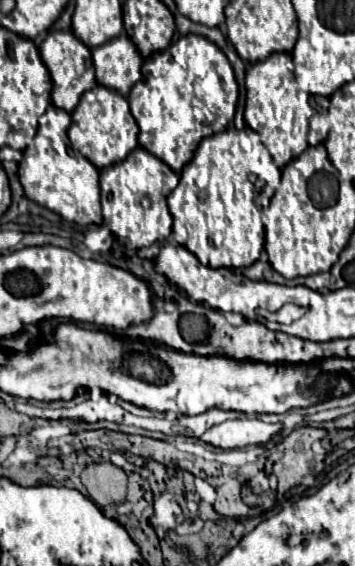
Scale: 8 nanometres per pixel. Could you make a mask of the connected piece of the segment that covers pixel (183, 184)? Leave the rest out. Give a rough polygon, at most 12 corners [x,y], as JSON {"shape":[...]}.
{"shape":[[250,127],[197,147],[167,197],[172,239],[253,265],[277,189],[337,177],[323,143],[279,169]]}

